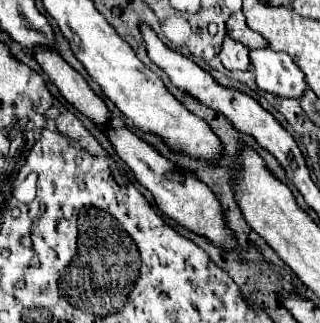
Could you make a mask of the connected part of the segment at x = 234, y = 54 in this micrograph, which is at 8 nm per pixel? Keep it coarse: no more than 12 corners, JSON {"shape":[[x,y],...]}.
{"shape":[[225,36],[219,58],[227,70],[247,70],[249,50]]}

